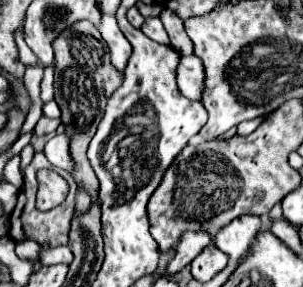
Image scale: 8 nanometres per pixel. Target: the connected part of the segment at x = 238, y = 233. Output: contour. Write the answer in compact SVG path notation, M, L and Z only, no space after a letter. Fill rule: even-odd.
M243 216L229 222L219 234L213 238L213 244L231 256L231 262L237 262L253 244L257 234L261 232L263 222L259 216Z

